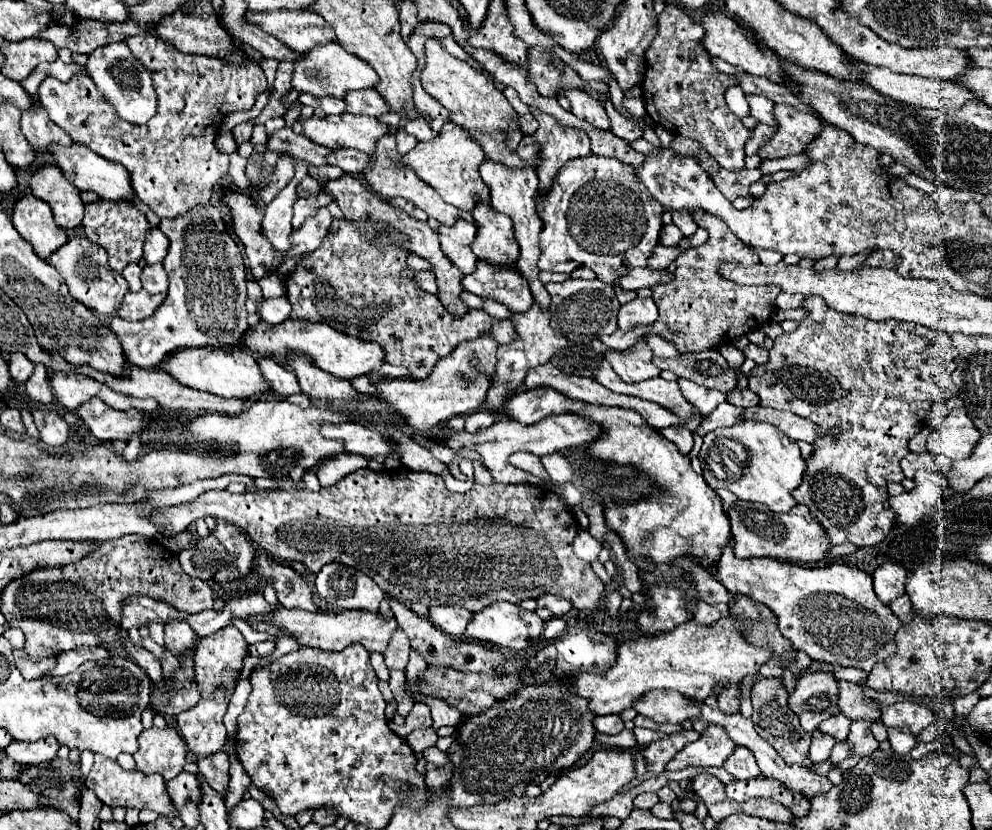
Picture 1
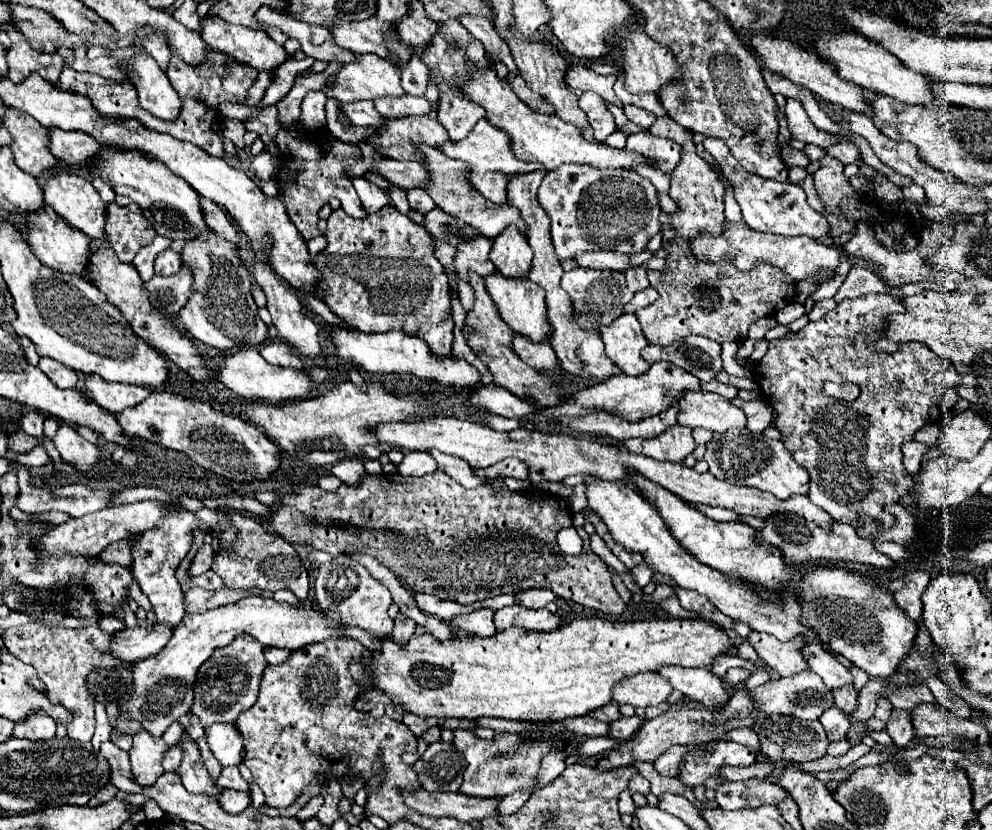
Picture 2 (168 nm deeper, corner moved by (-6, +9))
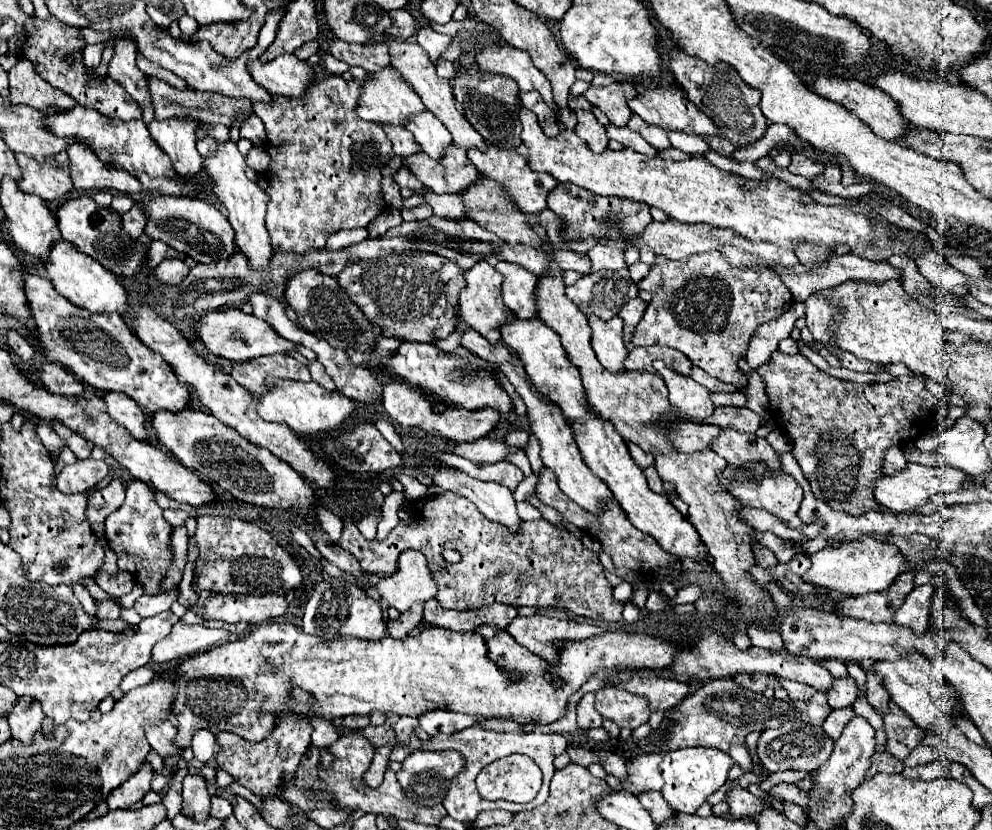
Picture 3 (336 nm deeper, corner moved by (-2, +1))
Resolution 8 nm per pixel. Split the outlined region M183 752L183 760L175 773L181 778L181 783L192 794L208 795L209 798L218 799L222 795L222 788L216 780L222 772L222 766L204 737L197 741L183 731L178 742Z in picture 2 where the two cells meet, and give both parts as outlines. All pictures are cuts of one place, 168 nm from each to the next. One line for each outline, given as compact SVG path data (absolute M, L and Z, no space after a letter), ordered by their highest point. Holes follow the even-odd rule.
M183 731L178 746L183 752L183 760L175 773L181 778L185 789L192 794L208 795L209 798L218 799L222 795L222 788L204 768L196 740L191 739L187 732Z
M204 737L199 738L196 743L199 748L200 757L202 757L204 768L207 769L207 772L210 772L213 781L218 780L218 776L220 776L220 772L222 772L221 764L219 764L217 758L213 756L213 752L209 750L209 745Z

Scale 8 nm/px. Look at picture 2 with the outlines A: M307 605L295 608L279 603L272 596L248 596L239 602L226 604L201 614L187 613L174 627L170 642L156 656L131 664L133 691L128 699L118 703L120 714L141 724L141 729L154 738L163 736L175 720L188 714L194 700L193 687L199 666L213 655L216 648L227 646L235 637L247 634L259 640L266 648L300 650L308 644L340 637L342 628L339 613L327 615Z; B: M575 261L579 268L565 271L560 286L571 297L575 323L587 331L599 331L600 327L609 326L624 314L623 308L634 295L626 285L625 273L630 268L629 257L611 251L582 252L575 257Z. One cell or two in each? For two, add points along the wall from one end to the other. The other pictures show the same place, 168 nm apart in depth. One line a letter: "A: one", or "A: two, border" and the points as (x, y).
A: one
B: two, border (579, 267), (607, 268), (624, 273)

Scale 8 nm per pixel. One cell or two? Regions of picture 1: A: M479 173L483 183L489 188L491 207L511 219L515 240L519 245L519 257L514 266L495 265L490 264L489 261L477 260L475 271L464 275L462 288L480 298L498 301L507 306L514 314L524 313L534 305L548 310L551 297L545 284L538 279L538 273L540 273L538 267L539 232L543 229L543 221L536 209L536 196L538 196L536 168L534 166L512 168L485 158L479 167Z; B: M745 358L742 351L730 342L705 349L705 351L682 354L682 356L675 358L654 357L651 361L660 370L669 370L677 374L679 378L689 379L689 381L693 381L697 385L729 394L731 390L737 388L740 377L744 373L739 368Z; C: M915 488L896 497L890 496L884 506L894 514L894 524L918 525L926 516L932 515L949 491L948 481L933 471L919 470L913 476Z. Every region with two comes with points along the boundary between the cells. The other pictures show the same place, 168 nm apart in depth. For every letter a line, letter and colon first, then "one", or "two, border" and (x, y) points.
A: two, border (513, 266), (528, 283), (535, 304)
B: two, border (712, 348), (730, 365), (738, 368)
C: one

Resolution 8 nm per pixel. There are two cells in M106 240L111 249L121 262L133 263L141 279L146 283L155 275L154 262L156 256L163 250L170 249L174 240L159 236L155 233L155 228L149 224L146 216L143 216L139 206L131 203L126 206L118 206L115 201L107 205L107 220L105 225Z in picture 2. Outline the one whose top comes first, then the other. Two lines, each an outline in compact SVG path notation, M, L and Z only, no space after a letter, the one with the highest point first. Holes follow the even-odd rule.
M115 201L107 205L107 220L105 225L106 240L111 249L121 262L132 263L140 248L147 246L156 238L155 228L149 224L146 216L143 216L139 206L131 203L126 206L118 206Z
M157 235L147 246L143 246L143 248L139 249L132 263L137 272L139 272L139 275L141 275L141 279L144 280L144 283L151 280L153 275L155 275L154 262L156 256L163 252L163 250L170 249L173 241L174 240Z

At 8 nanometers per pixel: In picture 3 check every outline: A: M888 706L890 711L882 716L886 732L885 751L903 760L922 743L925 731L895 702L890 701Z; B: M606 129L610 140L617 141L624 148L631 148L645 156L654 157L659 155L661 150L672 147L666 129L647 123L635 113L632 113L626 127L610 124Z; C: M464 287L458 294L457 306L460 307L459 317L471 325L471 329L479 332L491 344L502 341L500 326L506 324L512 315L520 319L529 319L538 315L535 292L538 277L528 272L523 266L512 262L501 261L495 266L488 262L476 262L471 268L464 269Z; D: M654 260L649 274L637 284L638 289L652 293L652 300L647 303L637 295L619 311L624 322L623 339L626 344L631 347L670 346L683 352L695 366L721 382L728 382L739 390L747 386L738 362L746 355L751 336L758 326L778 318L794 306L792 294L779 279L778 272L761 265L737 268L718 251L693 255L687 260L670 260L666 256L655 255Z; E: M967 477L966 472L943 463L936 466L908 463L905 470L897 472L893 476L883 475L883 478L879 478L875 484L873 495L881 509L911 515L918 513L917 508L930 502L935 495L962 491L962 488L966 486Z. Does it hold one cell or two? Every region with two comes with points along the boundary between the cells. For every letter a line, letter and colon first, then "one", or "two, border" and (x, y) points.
A: one
B: two, border (625, 127), (638, 131), (659, 151)
C: two, border (493, 267), (502, 276), (502, 302), (512, 314)
D: two, border (648, 303), (644, 309), (644, 314), (634, 326), (630, 337), (630, 345)
E: one

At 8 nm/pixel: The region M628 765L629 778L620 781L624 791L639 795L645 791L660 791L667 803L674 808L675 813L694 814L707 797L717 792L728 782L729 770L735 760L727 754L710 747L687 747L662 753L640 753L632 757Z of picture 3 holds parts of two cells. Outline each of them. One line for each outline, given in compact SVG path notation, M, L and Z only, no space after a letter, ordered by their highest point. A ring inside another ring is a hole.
M710 747L680 748L664 754L660 765L664 786L660 790L663 798L674 808L675 813L694 814L707 797L717 792L728 782L729 770L733 768L735 760L727 754Z
M640 753L632 757L628 765L629 778L627 781L620 781L624 791L639 795L645 791L660 791L663 789L664 781L660 773L662 753Z

